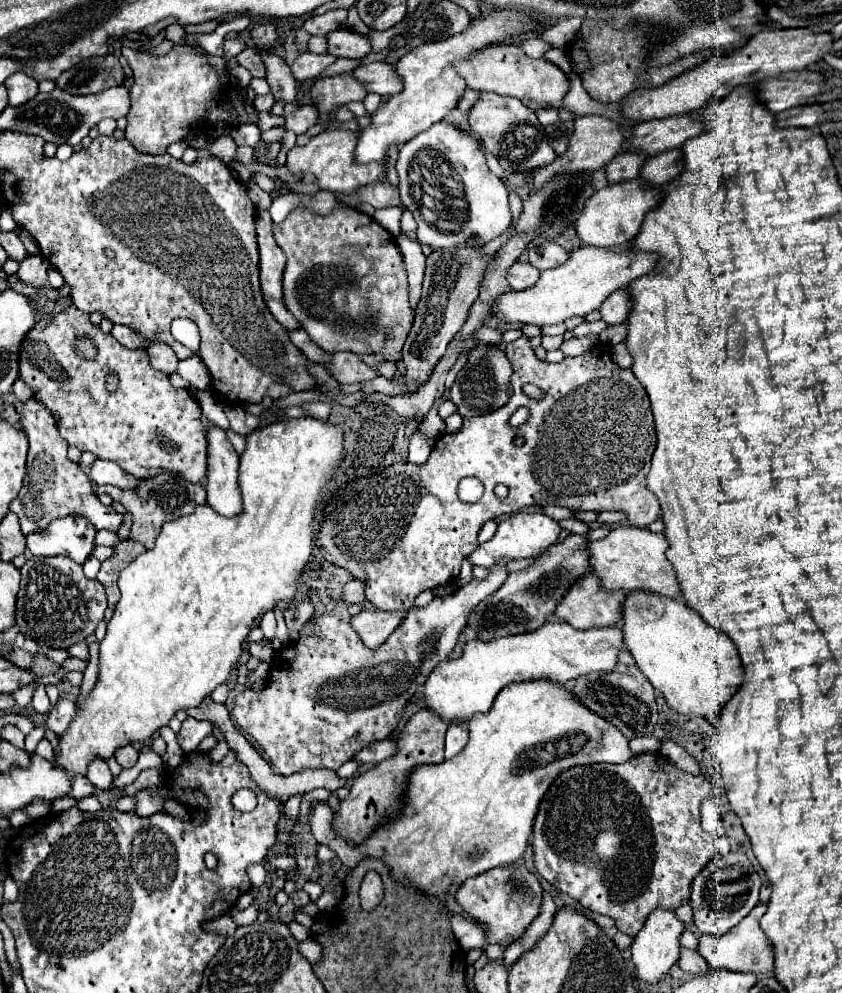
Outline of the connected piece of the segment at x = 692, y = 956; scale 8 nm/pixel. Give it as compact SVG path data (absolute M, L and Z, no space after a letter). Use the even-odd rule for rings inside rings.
M682 948L678 966L680 966L682 972L692 974L692 976L700 976L700 974L706 974L710 970L708 962L698 952L696 950L688 950L688 948Z

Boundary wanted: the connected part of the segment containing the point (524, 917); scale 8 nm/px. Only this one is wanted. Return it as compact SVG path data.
M512 864L512 866L500 866L488 870L480 876L466 880L458 888L456 900L472 920L486 926L490 936L488 944L510 946L512 942L524 936L526 928L540 914L542 892L544 892L542 884L534 872L530 872L524 864Z

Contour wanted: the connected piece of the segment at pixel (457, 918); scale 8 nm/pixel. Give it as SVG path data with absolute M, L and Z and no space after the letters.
M453 915L451 928L454 930L454 936L464 950L468 948L482 948L486 946L486 930L474 921L469 922L460 915Z

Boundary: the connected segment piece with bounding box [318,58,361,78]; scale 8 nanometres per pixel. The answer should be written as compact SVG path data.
M338 58L338 60L334 64L327 67L326 70L318 78L351 72L353 69L359 66L360 63L360 60Z

